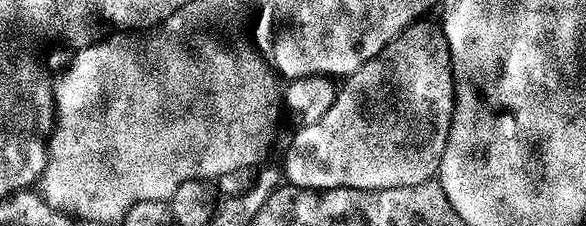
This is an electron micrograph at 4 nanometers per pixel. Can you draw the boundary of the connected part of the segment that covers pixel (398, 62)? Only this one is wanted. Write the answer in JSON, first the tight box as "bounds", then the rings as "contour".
{"bounds":[282,21,454,191],"contour":[[[417,21],[409,25],[397,39],[390,41],[382,53],[366,65],[362,65],[353,75],[347,76],[339,84],[334,101],[318,121],[306,123],[295,128],[296,132],[292,135],[292,140],[288,143],[288,148],[284,151],[284,167],[282,175],[291,186],[305,187],[315,191],[329,191],[345,187],[346,189],[398,189],[406,185],[422,185],[422,181],[430,181],[437,178],[442,161],[442,153],[446,149],[446,141],[450,133],[450,121],[452,120],[452,110],[454,109],[454,85],[452,84],[452,62],[450,61],[450,45],[444,36],[443,26],[439,22],[428,23],[429,21]]]}

